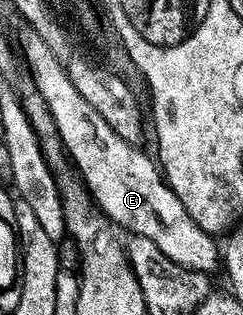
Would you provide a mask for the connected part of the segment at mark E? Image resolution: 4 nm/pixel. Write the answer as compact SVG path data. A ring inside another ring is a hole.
M22 21L16 27L16 39L26 62L28 69L33 77L33 81L47 107L50 109L51 116L54 117L57 140L61 142L61 148L65 151L67 158L76 165L75 170L80 174L85 188L89 191L96 207L101 211L105 218L108 218L115 226L119 225L128 230L129 234L144 236L154 242L160 254L170 258L175 264L182 265L185 270L203 275L216 267L219 268L222 253L217 240L205 233L198 226L192 217L186 212L182 201L168 187L163 180L159 166L142 151L139 146L131 145L119 137L108 126L92 105L78 93L72 81L67 77L65 64L54 55L52 49L44 42L39 33L28 22Z

